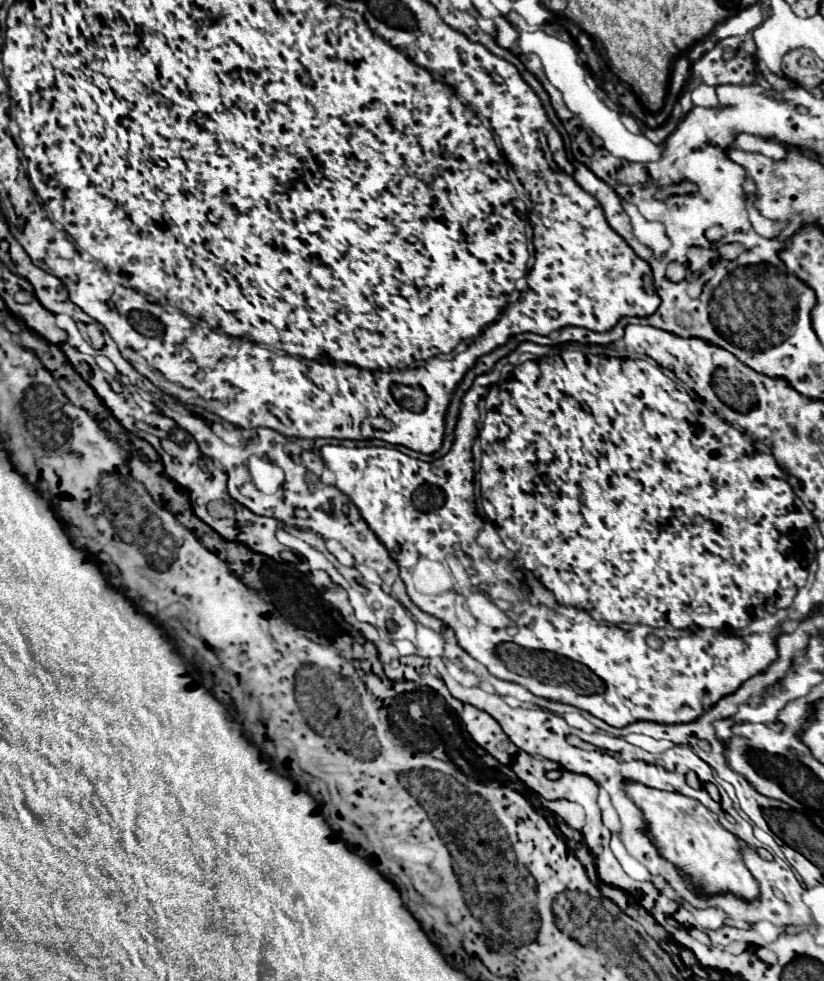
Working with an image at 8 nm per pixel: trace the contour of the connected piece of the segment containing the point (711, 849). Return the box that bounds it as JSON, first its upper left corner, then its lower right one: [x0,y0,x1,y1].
[625,781,759,899]

